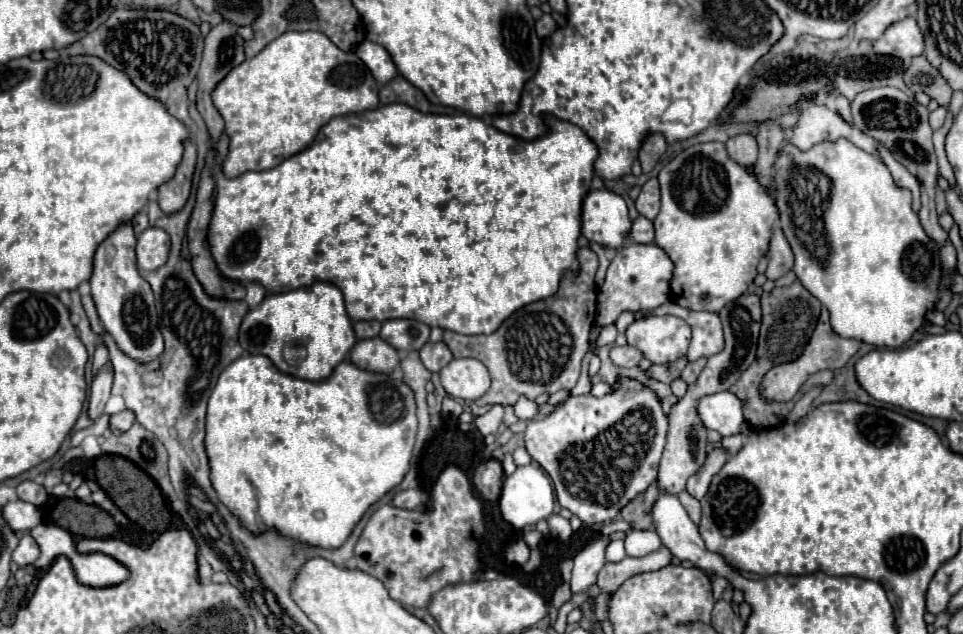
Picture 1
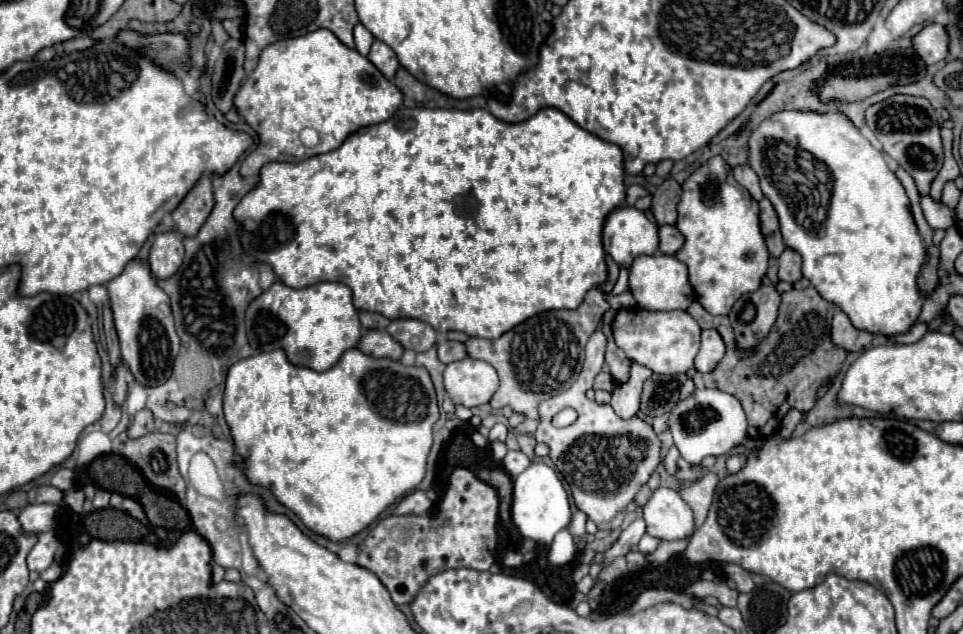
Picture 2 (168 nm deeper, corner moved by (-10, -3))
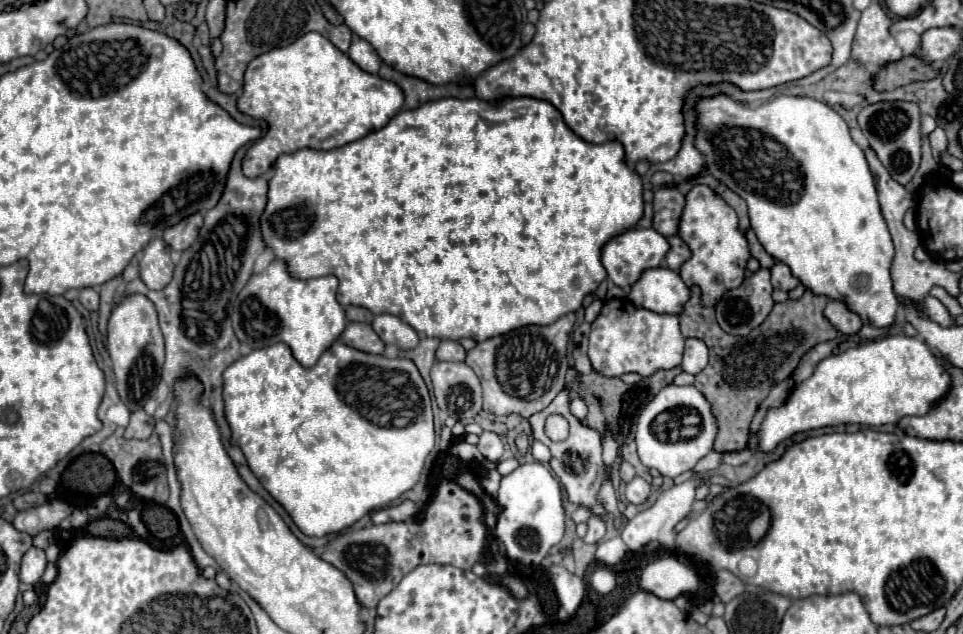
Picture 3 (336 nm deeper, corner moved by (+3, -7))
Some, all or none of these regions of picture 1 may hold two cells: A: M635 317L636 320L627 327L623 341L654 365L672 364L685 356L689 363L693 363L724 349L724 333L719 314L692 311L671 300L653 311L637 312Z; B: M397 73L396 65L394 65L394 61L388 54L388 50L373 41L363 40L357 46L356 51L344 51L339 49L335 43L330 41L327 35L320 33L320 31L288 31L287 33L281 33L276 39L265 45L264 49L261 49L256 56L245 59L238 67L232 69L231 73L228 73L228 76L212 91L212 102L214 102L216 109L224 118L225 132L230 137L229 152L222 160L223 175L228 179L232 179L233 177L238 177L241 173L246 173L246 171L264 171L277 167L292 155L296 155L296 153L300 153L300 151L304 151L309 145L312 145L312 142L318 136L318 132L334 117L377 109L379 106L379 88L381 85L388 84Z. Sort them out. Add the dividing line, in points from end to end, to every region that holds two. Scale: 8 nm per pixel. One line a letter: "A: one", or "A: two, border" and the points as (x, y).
A: two, border (636, 318), (647, 314), (679, 316), (690, 328), (686, 355)
B: two, border (356, 51), (357, 56), (380, 86)

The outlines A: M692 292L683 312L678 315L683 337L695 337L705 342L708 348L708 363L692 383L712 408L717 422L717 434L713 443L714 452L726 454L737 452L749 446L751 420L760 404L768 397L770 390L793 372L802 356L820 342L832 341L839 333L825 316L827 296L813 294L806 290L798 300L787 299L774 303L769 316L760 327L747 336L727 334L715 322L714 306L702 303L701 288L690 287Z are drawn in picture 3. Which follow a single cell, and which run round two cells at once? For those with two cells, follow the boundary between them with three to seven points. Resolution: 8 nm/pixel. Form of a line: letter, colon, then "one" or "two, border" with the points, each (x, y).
A: one

